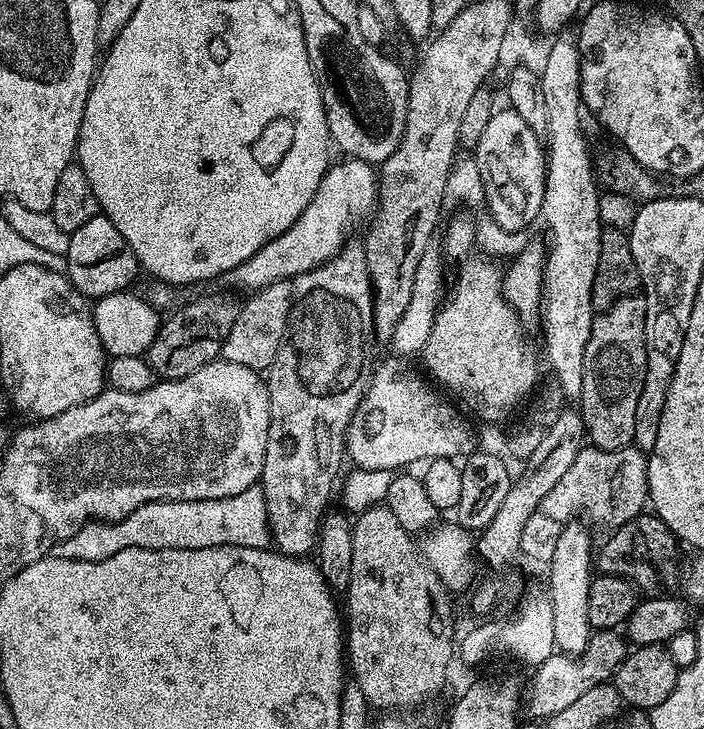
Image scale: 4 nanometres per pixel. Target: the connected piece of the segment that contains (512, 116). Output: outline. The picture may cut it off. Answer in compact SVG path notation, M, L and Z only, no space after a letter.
M501 107L490 118L482 138L477 142L474 155L478 162L478 170L484 183L484 203L486 211L506 231L522 231L531 229L531 224L538 220L540 207L544 201L544 169L546 167L546 148L541 137L526 126L523 118L513 108Z

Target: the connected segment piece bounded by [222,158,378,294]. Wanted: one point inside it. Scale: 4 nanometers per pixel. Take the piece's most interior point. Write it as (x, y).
(348, 193)

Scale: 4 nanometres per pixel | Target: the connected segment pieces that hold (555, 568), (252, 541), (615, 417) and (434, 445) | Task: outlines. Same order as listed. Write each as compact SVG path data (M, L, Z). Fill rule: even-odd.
M568 522L563 525L561 538L555 547L552 560L546 564L550 603L554 610L555 651L565 656L580 657L586 650L594 629L588 617L588 599L590 586L594 579L594 543L588 537L589 529L580 522Z
M259 484L230 498L213 500L155 500L138 506L121 520L89 520L78 534L56 543L51 555L56 558L102 562L118 550L127 548L177 548L202 550L206 546L250 546L268 548L268 515L264 513L264 492Z
M643 295L627 296L617 302L609 312L593 315L590 342L586 342L586 362L582 374L582 394L578 411L584 420L584 431L591 447L602 450L627 448L636 439L638 398L646 382L646 302Z
M391 359L375 369L368 390L352 415L346 445L351 463L353 460L360 470L392 472L407 469L407 464L419 460L467 458L477 451L471 426L439 396L441 393L423 375L407 368L403 359Z

